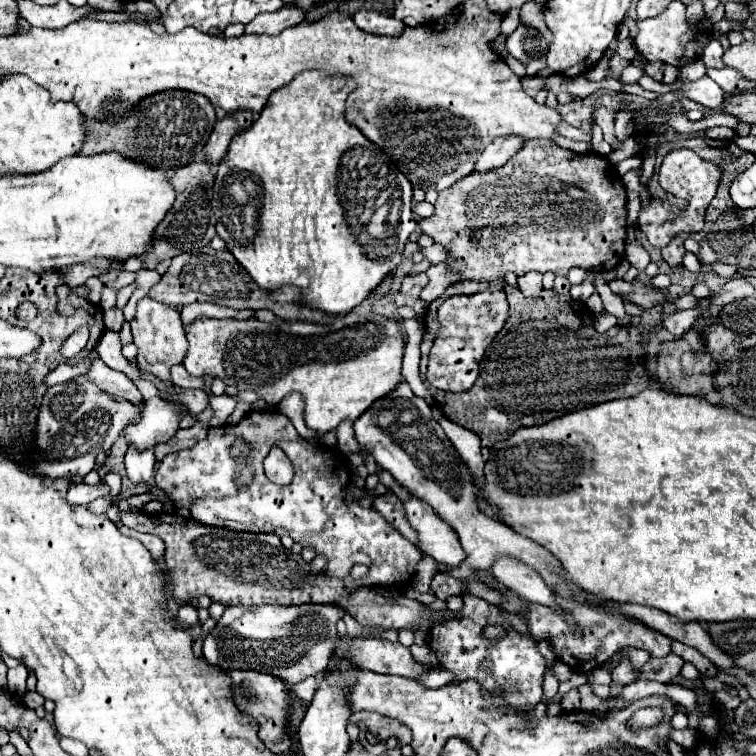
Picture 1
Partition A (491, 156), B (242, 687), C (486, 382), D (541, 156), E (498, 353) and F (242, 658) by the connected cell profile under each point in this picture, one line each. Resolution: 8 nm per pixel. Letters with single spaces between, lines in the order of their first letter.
A
B
C E
D
F

